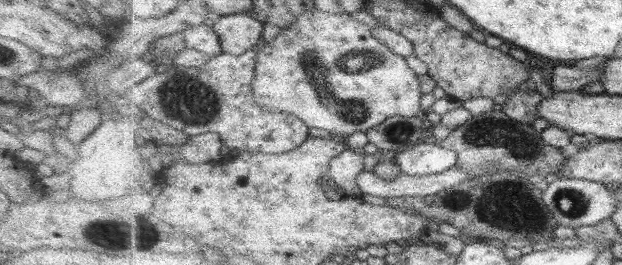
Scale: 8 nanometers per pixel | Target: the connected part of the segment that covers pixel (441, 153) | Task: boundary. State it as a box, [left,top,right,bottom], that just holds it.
[395,142,458,177]

